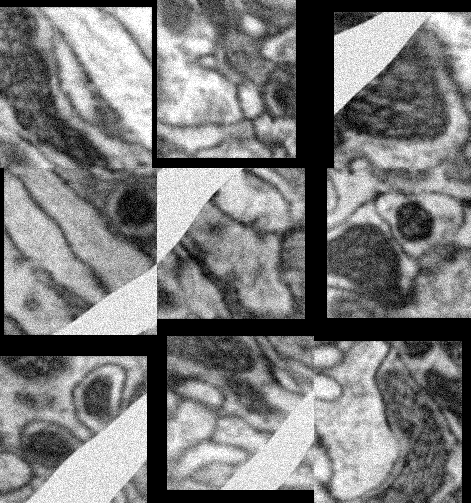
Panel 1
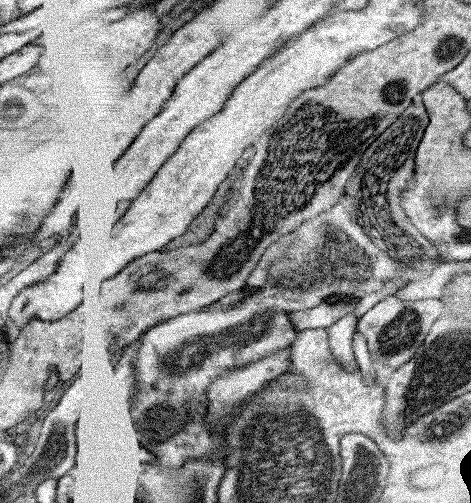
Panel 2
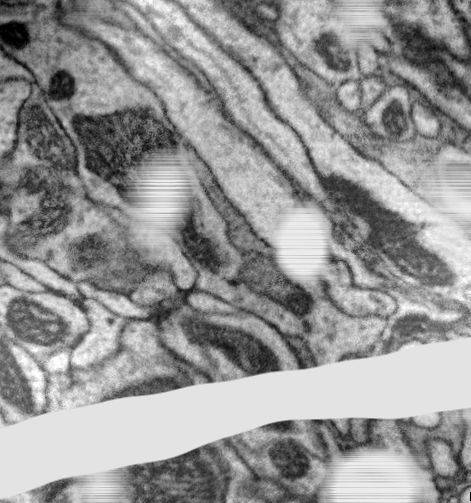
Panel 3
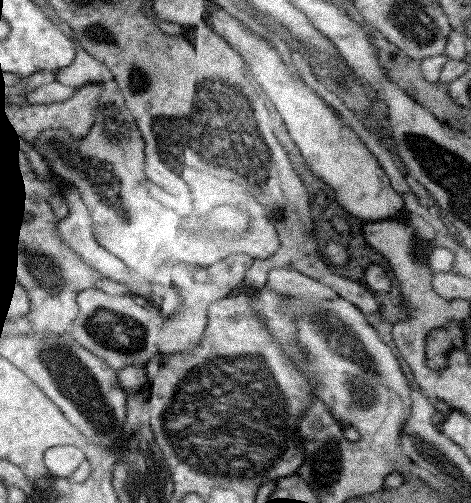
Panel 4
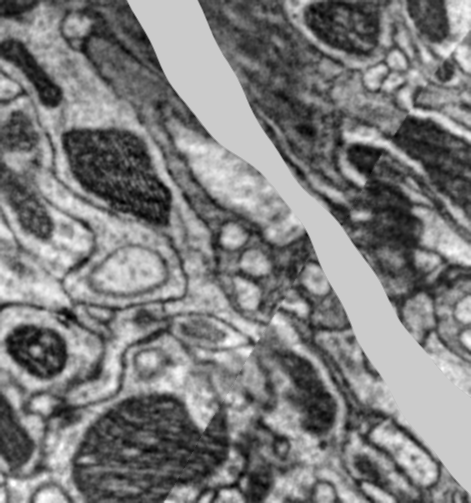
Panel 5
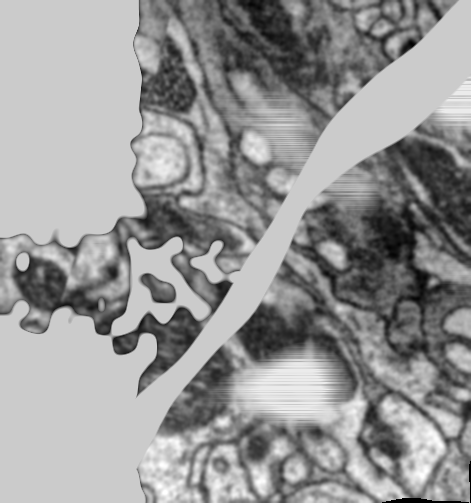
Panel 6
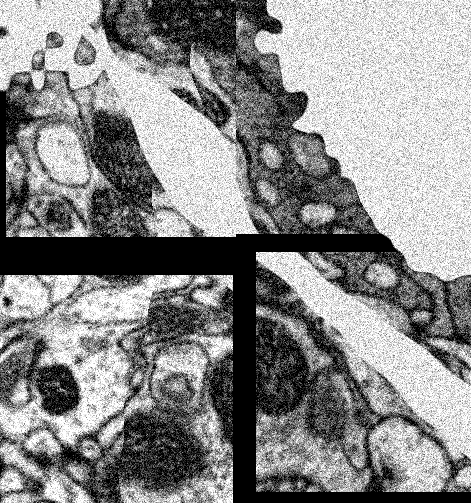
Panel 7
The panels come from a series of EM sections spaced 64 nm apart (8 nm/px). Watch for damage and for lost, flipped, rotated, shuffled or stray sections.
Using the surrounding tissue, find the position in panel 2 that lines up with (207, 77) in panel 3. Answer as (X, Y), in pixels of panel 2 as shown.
(244, 72)

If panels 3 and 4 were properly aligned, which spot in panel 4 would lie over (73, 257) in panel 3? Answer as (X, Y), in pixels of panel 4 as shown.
(149, 257)

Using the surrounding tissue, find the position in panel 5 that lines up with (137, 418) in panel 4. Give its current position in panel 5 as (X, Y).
(52, 436)

